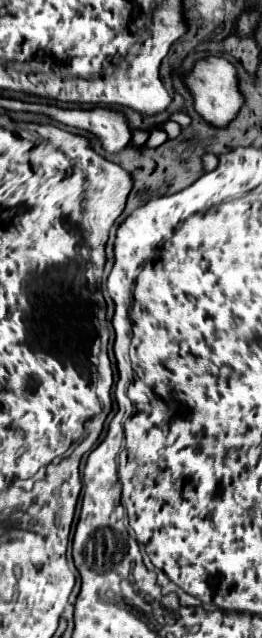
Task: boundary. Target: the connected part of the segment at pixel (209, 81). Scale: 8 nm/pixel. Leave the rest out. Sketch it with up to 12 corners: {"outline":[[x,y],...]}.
{"outline":[[222,57],[200,59],[182,77],[196,113],[228,127],[244,105],[238,73]]}

